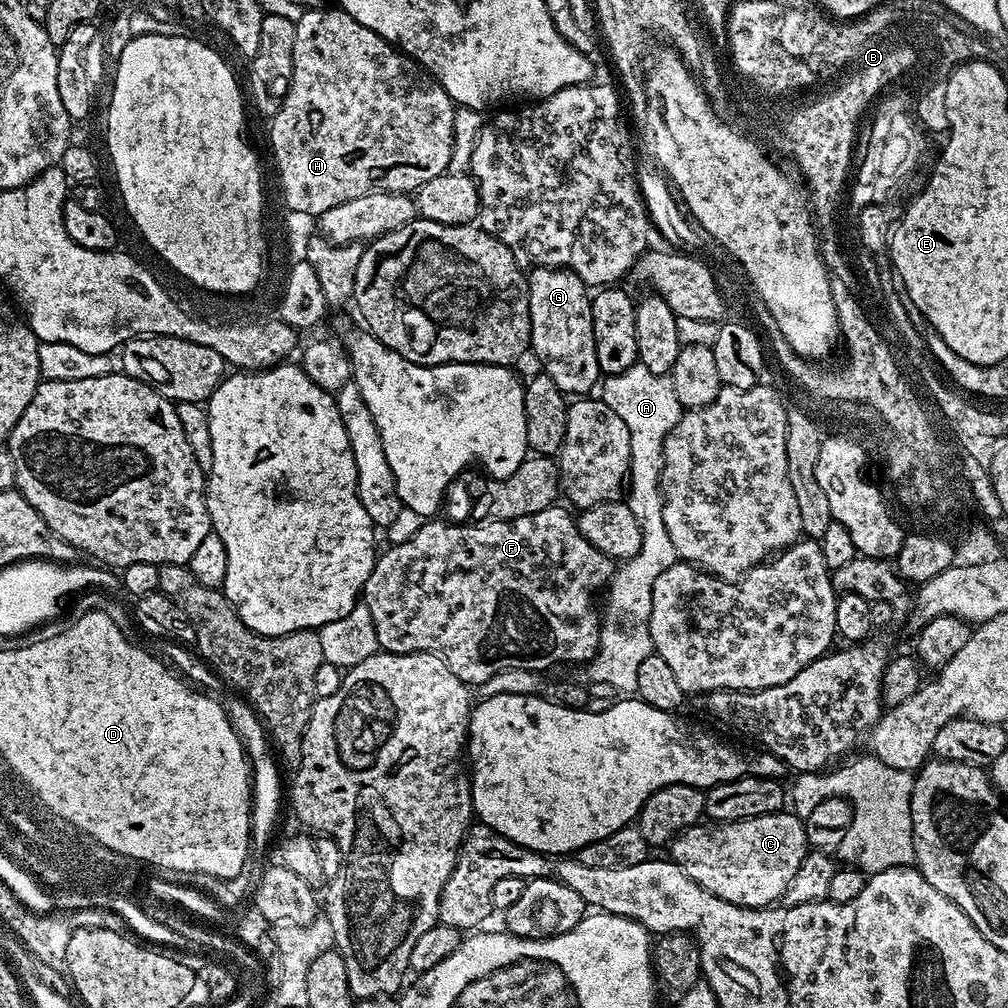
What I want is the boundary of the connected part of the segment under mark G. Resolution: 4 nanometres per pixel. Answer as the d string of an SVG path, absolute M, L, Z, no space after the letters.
M533 267L526 276L530 298L530 345L531 355L540 359L543 375L554 378L554 386L569 397L580 398L592 387L599 385L602 373L598 366L598 350L594 346L594 318L592 317L592 296L586 285L567 268Z

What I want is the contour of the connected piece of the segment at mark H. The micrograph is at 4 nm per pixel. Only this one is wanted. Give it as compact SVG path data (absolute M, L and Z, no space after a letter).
M317 6L317 7L313 7L313 8L312 8L312 9L311 9L311 10L306 10L306 11L304 11L304 13L303 13L303 14L302 14L302 18L301 18L301 19L300 19L300 20L297 20L297 21L296 21L296 33L295 33L295 34L294 34L294 70L293 70L293 71L292 71L292 81L291 81L291 82L290 82L290 86L289 86L289 87L288 87L288 92L287 92L287 94L285 94L285 95L284 95L284 99L283 99L283 100L281 100L281 101L279 101L279 104L278 104L278 107L277 107L277 108L276 108L276 109L275 109L275 111L276 111L276 110L277 110L277 112L276 112L276 117L274 117L274 118L273 118L273 120L272 120L272 156L273 156L273 158L274 158L274 159L276 159L276 172L277 172L277 174L278 174L278 175L280 175L280 188L281 188L281 190L282 190L282 191L284 191L284 200L285 200L285 202L286 202L286 203L288 203L288 208L289 208L289 210L290 210L290 211L292 211L292 212L301 212L301 214L302 214L302 215L304 215L304 216L312 216L312 218L319 218L319 217L320 217L320 216L321 216L321 214L322 214L322 213L323 213L323 212L325 212L325 211L326 211L326 210L334 210L334 206L342 206L342 202L350 202L350 201L351 201L351 200L353 200L353 199L354 199L354 198L362 198L362 197L363 197L363 196L365 196L365 194L366 194L366 193L367 193L367 192L403 192L403 193L405 193L405 194L412 194L412 193L415 193L415 191L416 191L416 189L417 189L417 188L420 188L420 187L422 187L422 185L424 185L424 184L425 184L425 183L426 183L426 182L430 182L430 178L438 178L438 177L439 177L439 176L440 176L440 175L442 175L442 173L444 173L444 172L446 172L446 171L448 171L448 163L449 163L449 162L450 162L450 158L451 158L451 154L452 154L452 149L453 149L453 148L454 148L454 146L455 146L455 134L454 134L454 118L455 118L455 112L456 112L456 110L457 110L457 105L456 105L456 104L455 104L455 103L454 103L454 101L452 101L452 99L451 99L451 98L450 98L450 94L446 94L446 90L445 90L445 89L444 89L444 87L443 87L443 86L441 86L441 84L440 84L440 83L439 83L439 82L437 82L437 80L436 80L436 79L434 79L434 78L433 78L433 76L431 76L431 75L430 75L430 73L428 73L428 72L425 72L425 71L424 71L424 69L423 69L423 68L421 68L421 67L420 67L420 65L419 65L419 64L417 64L417 63L416 63L416 61L415 61L415 60L413 60L413 59L412 59L412 57L410 57L410 56L406 56L406 55L404 55L404 53L403 53L403 52L401 52L401 51L400 51L400 49L399 49L399 48L397 48L397 47L396 47L396 45L395 45L395 44L389 44L389 43L388 43L388 41L387 41L387 40L383 40L383 38L381 38L381 37L380 37L380 36L379 36L379 35L378 35L378 34L374 34L374 30L370 30L370 29L369 29L369 28L367 28L367 27L366 27L366 26L362 26L362 22L358 22L358 21L357 21L357 20L355 20L355 19L354 19L354 18L350 18L350 14L346 14L346 13L345 13L345 12L344 12L344 11L343 11L343 10L335 10L335 11L336 11L336 12L331 12L331 10L330 10L330 9L328 9L328 8L324 8L324 6Z

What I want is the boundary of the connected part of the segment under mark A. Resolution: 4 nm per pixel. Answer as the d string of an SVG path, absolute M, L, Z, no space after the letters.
M639 362L633 364L631 368L627 368L622 374L604 376L603 388L602 398L606 402L606 406L610 406L610 410L614 410L614 414L618 414L618 418L622 418L622 422L626 422L626 430L630 430L630 468L626 481L626 496L628 492L626 503L628 509L634 514L634 518L638 520L642 534L642 546L638 550L638 554L634 554L634 558L623 561L612 573L612 579L606 588L609 600L608 616L606 612L606 619L600 629L600 645L596 656L583 665L582 671L585 676L583 679L589 685L605 684L606 687L620 692L616 694L632 694L635 693L638 686L640 663L654 652L652 639L648 633L654 578L658 578L658 574L662 574L662 570L666 570L666 566L674 566L678 563L674 542L670 542L670 534L666 534L666 522L662 522L664 498L660 495L660 471L664 465L664 439L668 437L668 431L680 421L682 405L679 396L674 394L674 382L671 375L650 374L650 370L646 370Z

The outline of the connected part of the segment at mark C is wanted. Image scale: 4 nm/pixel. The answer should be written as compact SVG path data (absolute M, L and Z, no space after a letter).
M788 810L771 812L751 820L729 820L719 826L708 826L698 823L681 832L670 845L670 858L698 886L710 890L718 898L728 900L743 908L766 908L775 905L790 886L790 878L798 870L800 859L809 852L806 830L799 819L794 818Z

